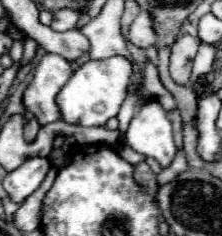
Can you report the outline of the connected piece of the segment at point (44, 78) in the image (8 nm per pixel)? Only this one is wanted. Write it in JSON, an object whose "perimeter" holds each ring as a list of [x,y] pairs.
{"perimeter":[[[45,54],[37,64],[33,82],[27,86],[23,102],[27,110],[33,112],[41,124],[63,120],[63,116],[59,116],[59,106],[55,104],[55,96],[59,94],[59,88],[67,84],[71,72],[73,72],[71,64],[57,54]]]}

